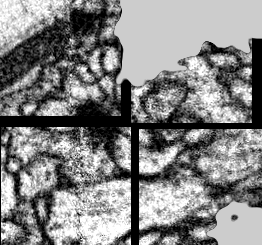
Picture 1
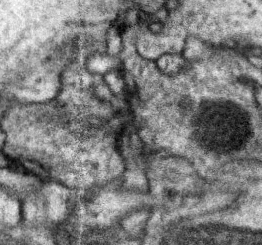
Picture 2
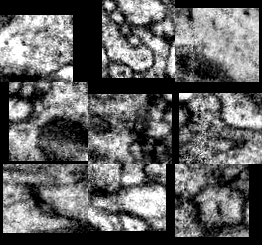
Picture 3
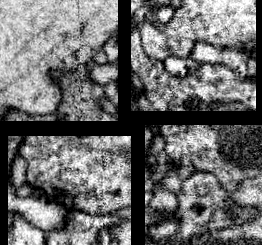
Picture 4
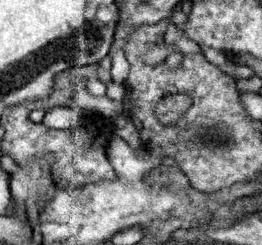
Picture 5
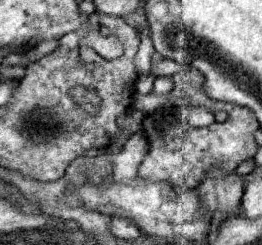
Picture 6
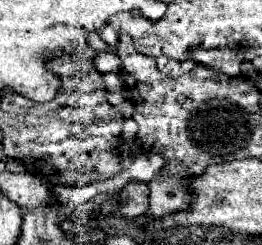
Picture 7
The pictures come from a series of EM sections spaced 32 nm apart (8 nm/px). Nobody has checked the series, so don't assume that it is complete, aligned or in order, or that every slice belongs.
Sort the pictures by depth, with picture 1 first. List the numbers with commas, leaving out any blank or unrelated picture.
1, 5, 6, 3, 2, 4, 7

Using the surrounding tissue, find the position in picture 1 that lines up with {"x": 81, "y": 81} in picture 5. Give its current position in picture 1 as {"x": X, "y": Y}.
{"x": 72, "y": 71}

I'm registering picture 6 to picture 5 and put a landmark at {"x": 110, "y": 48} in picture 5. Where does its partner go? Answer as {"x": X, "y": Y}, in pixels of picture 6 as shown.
{"x": 152, "y": 43}

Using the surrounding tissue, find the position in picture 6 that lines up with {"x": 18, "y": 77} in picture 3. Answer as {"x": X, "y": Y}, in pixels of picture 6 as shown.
{"x": 18, "y": 46}

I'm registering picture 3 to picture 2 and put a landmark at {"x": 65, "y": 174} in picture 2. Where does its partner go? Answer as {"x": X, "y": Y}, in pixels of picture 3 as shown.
{"x": 198, "y": 180}

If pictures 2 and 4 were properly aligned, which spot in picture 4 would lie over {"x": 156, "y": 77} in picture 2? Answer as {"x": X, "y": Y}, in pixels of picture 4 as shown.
{"x": 164, "y": 78}

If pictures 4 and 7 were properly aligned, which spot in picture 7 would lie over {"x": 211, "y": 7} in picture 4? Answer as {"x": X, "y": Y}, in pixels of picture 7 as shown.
{"x": 204, "y": 6}

